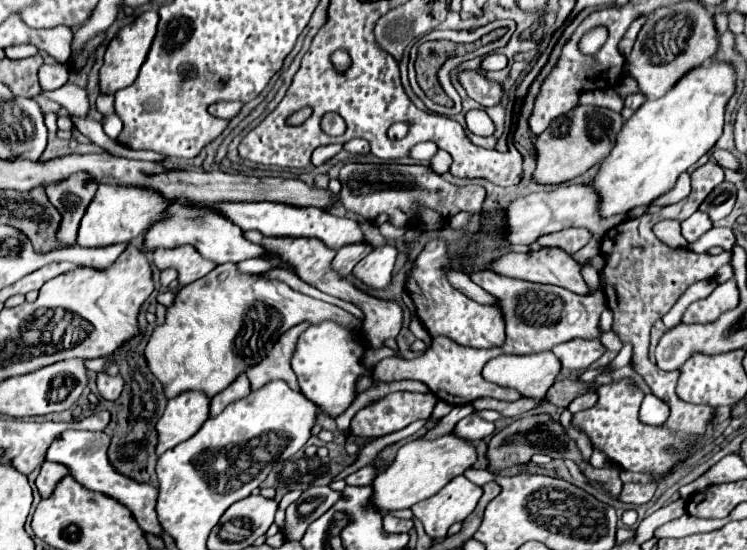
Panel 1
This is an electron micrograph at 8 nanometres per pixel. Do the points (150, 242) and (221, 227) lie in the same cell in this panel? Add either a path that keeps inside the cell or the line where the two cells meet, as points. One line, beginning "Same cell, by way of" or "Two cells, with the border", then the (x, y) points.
Same cell, by way of (185, 234)

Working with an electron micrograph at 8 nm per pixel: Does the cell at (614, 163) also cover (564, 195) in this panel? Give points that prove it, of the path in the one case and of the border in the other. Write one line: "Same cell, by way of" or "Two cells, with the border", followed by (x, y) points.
Two cells, with the border (590, 185), (595, 189), (595, 192), (597, 192), (597, 194), (599, 195), (599, 214), (603, 218), (610, 218), (611, 216), (621, 214), (627, 215)

